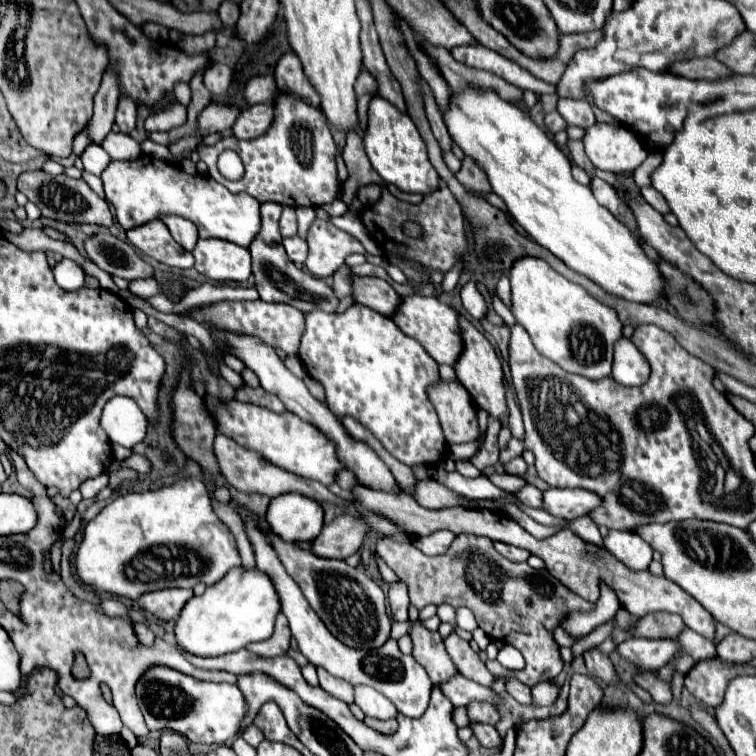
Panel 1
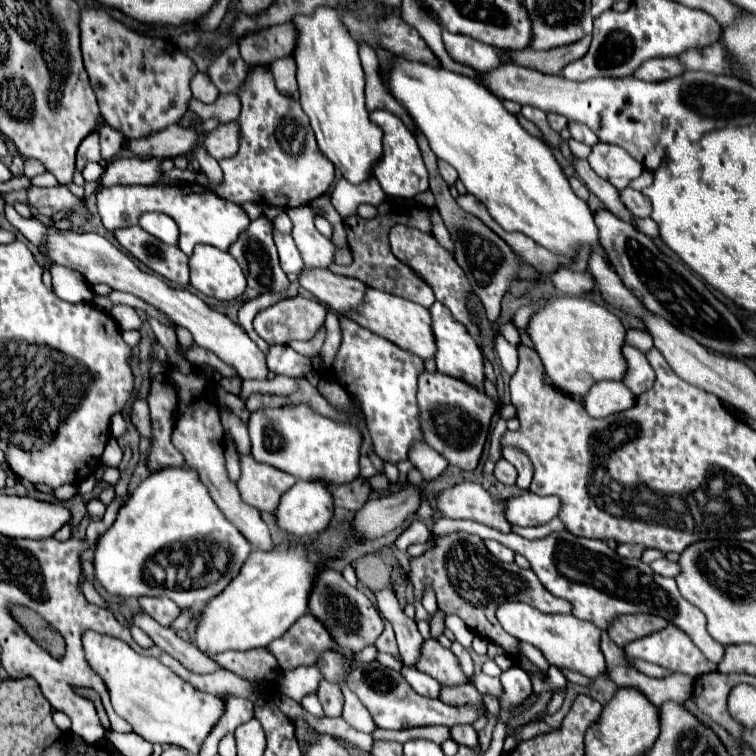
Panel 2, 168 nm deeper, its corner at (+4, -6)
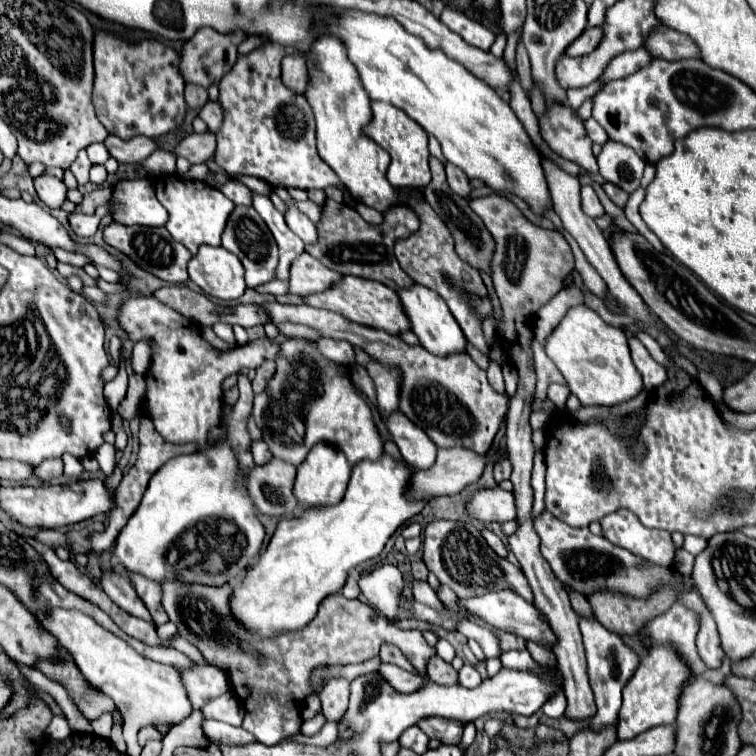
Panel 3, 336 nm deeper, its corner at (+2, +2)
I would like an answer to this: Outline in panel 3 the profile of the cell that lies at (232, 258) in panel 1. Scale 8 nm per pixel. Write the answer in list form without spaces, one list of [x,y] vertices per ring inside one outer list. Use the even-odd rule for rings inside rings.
[[[202,244],[200,250],[198,250],[198,254],[192,256],[192,260],[188,262],[188,274],[190,274],[190,280],[194,284],[198,284],[208,296],[214,296],[218,300],[236,300],[246,290],[244,266],[240,264],[240,260],[232,252],[228,252],[222,246]]]

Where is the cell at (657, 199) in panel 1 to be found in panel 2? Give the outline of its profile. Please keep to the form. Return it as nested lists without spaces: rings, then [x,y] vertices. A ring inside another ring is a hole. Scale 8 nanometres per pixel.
[[[624,188],[620,192],[620,200],[636,218],[646,218],[650,214],[650,202],[646,200],[646,196],[632,188]]]

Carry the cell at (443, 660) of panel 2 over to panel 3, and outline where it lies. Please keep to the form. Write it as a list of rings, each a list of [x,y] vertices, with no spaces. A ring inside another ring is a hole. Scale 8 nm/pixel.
[[[166,582],[162,586],[164,590],[164,598],[162,604],[170,616],[170,620],[178,626],[178,634],[186,640],[190,640],[194,646],[198,646],[198,650],[202,654],[206,654],[206,660],[212,662],[214,666],[222,668],[230,682],[232,688],[238,690],[238,698],[244,704],[246,710],[246,718],[242,722],[242,728],[248,730],[250,734],[256,736],[258,742],[266,744],[266,746],[274,746],[290,736],[294,736],[300,730],[300,706],[306,700],[308,694],[312,694],[314,686],[310,682],[310,672],[314,666],[334,666],[334,664],[360,664],[372,656],[378,654],[380,646],[384,642],[388,644],[396,644],[404,656],[412,662],[412,666],[418,672],[426,672],[428,660],[432,656],[436,656],[436,648],[432,648],[420,630],[400,630],[396,626],[392,626],[392,622],[384,616],[380,616],[372,606],[360,602],[360,600],[348,600],[342,594],[332,594],[328,598],[324,598],[320,602],[318,614],[316,618],[306,624],[306,628],[302,630],[294,630],[294,632],[284,632],[278,638],[272,640],[262,640],[250,632],[246,632],[232,616],[228,610],[228,598],[232,588],[214,588],[214,586],[186,586],[186,584],[178,584],[178,582]]]

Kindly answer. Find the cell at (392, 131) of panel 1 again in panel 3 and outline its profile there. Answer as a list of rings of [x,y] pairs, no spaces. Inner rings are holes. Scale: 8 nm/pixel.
[[[372,102],[374,118],[366,126],[366,134],[378,142],[392,158],[386,178],[394,188],[424,188],[430,182],[430,168],[428,168],[428,140],[426,132],[414,124],[414,120],[406,118],[404,112],[394,108],[386,102]]]

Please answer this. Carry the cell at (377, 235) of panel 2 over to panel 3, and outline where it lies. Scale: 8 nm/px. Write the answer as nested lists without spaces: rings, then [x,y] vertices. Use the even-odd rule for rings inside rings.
[[[328,200],[324,206],[324,216],[318,224],[318,244],[306,246],[306,252],[314,254],[324,266],[340,272],[340,274],[352,274],[368,280],[382,282],[394,290],[410,288],[414,286],[414,280],[400,268],[396,256],[394,256],[394,240],[408,236],[412,232],[412,226],[418,226],[420,218],[410,206],[392,206],[384,212],[382,224],[370,224],[366,222],[354,208],[350,208],[344,202]]]

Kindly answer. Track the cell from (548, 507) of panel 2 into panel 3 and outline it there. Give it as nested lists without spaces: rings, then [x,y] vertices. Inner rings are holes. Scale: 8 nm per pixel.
[[[500,486],[478,490],[468,504],[468,514],[480,522],[500,522],[502,524],[502,522],[514,520],[516,518],[514,492],[502,490]]]

